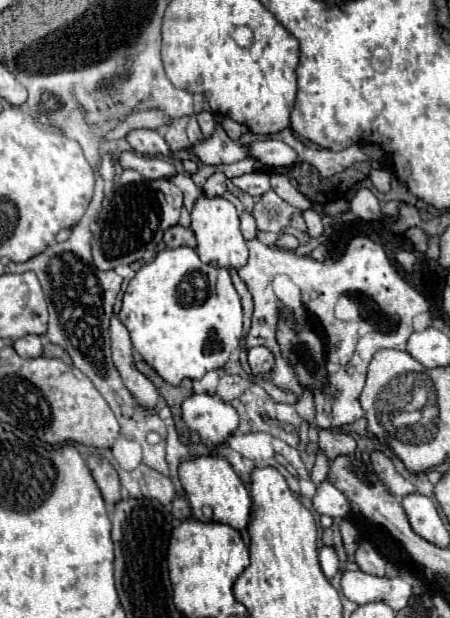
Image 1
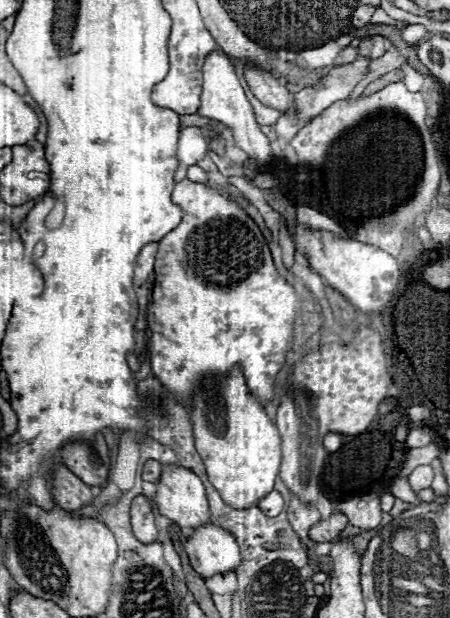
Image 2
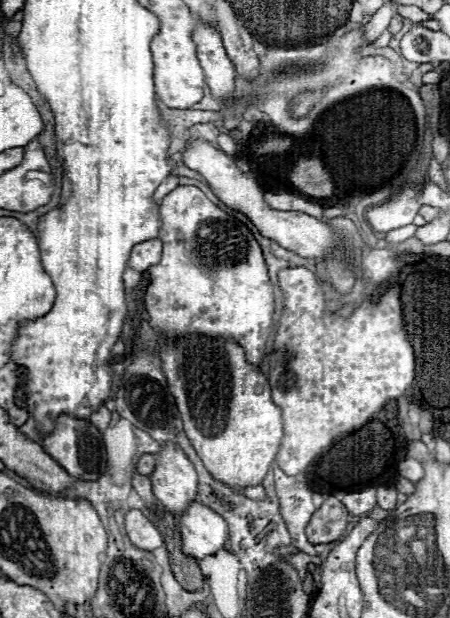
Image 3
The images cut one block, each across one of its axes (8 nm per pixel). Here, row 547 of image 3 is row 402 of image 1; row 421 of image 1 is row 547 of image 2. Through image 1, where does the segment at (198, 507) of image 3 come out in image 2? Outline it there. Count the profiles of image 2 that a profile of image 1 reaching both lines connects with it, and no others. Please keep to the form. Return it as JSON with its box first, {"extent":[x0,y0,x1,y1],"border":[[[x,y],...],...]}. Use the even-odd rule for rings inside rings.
{"extent":[184,522,240,578],"border":[[[212,522],[194,528],[194,534],[184,542],[184,550],[192,568],[204,578],[216,572],[224,574],[240,564],[240,550],[234,536]]]}

